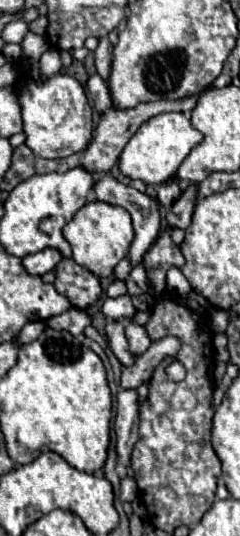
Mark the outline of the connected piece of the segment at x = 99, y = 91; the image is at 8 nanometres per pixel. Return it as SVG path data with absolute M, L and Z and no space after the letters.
M97 73L89 75L87 89L89 89L89 95L91 95L93 105L97 107L97 111L105 111L105 109L111 107L111 97L109 97L107 81L101 75L97 75Z

